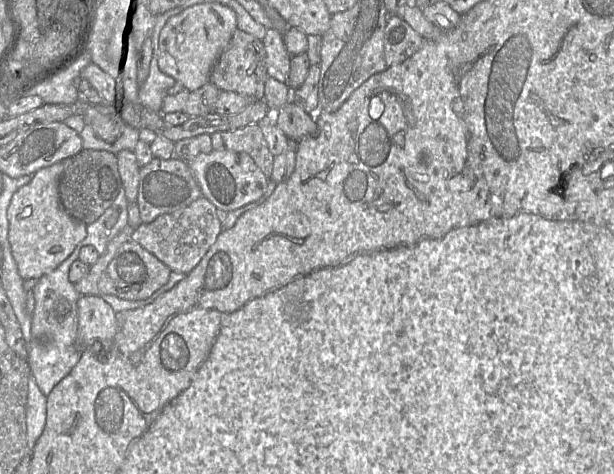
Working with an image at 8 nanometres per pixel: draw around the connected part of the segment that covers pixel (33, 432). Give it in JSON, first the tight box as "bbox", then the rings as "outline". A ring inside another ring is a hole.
{"bbox":[26,374,47,451],"outline":[[[30,374],[26,404],[27,447],[32,451],[41,436],[46,423],[47,397],[39,389],[36,380]]]}

